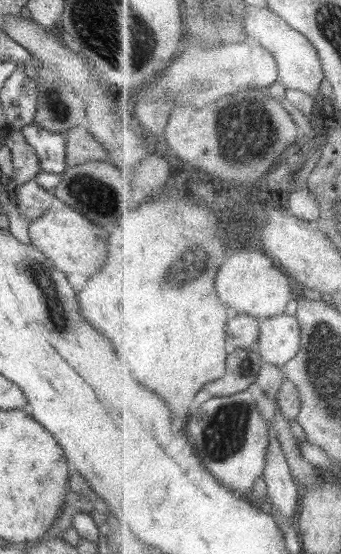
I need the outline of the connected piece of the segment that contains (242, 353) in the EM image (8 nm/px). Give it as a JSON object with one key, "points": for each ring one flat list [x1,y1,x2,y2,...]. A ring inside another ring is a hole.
{"points":[[237,348,228,359,228,374,224,380,215,380,208,384,212,396,234,396,247,391,258,382,266,362,260,349]]}

